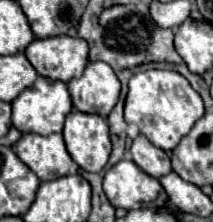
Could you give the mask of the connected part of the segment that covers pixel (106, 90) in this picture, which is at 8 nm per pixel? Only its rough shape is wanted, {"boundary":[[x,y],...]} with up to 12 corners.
{"boundary":[[101,61],[69,81],[73,107],[107,117],[121,83]]}

